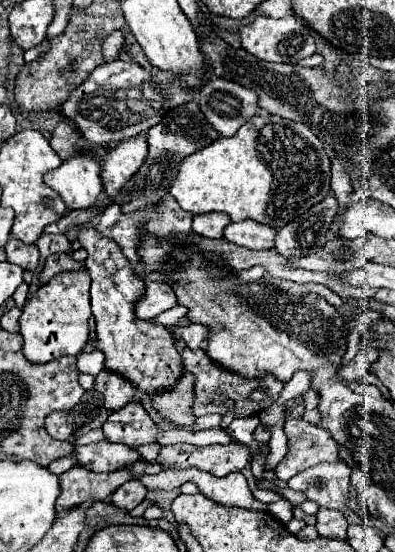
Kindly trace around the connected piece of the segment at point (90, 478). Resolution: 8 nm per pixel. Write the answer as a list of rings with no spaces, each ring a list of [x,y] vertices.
[[[74,466],[60,476],[60,496],[56,500],[56,510],[68,510],[84,506],[86,502],[106,500],[118,486],[128,482],[132,474],[128,470],[114,472],[88,472],[82,466]]]

